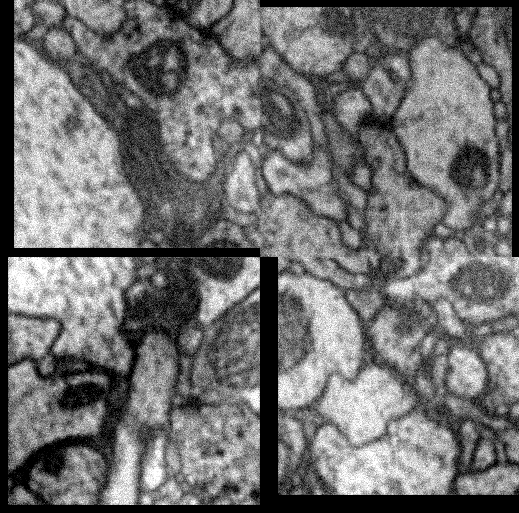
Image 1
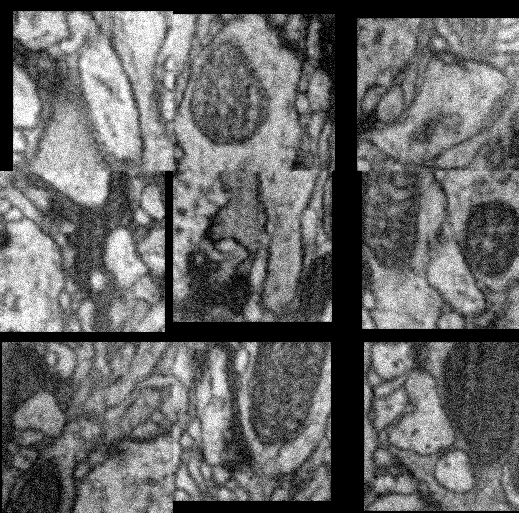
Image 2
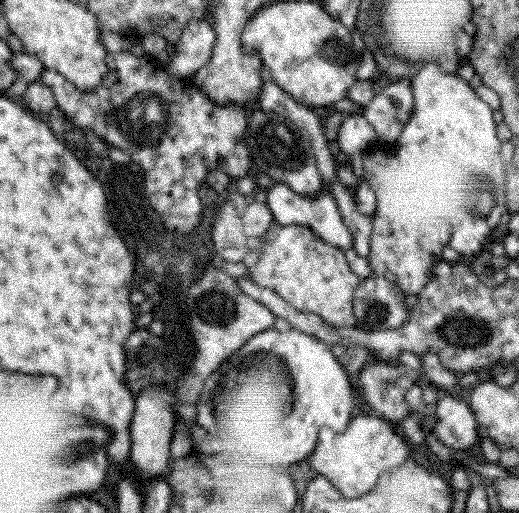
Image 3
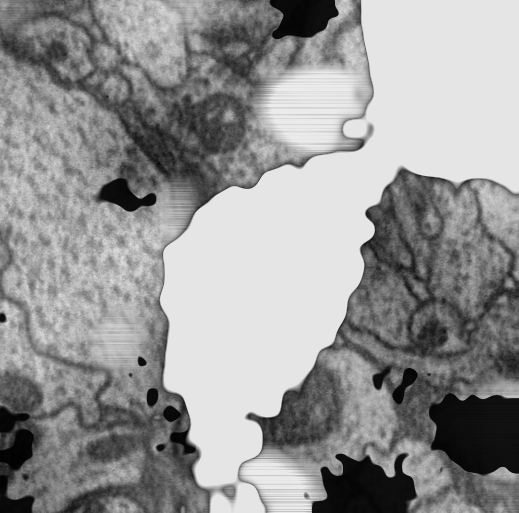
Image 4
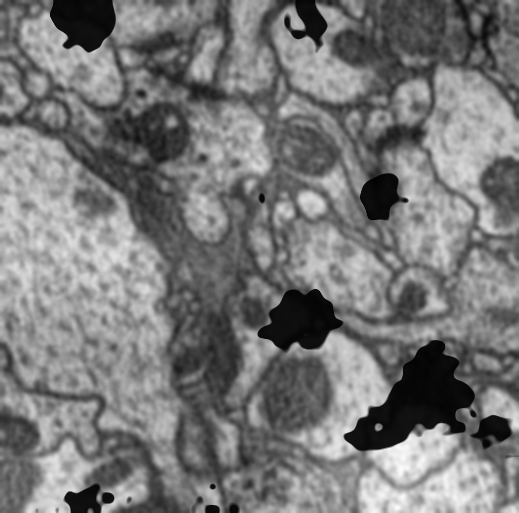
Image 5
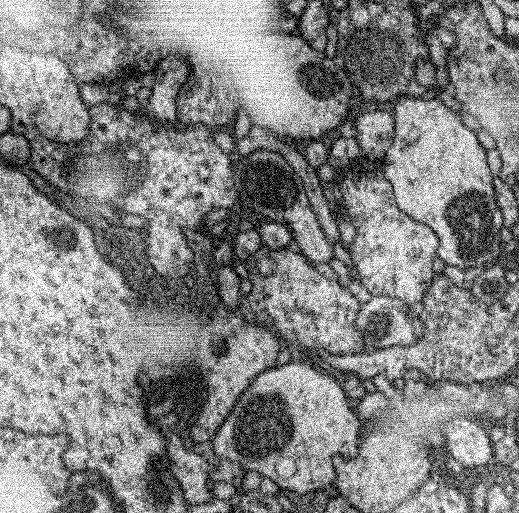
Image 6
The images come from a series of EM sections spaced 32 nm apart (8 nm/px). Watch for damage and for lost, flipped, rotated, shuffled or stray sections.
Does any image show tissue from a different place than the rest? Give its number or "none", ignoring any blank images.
2

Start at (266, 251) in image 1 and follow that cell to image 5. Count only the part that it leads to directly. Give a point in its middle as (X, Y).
(342, 274)

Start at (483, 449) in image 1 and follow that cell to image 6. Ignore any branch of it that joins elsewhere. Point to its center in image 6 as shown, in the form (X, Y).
(499, 506)

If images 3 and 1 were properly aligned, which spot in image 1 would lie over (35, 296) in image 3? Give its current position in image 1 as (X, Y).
(46, 240)

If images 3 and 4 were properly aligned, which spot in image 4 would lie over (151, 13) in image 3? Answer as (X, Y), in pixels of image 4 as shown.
(236, 17)

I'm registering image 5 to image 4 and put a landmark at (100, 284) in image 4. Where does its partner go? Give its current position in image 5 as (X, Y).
(75, 312)

